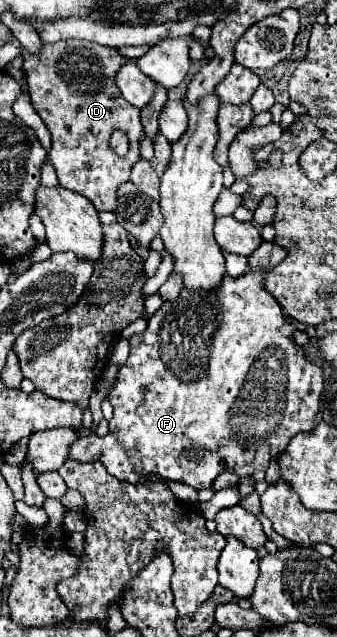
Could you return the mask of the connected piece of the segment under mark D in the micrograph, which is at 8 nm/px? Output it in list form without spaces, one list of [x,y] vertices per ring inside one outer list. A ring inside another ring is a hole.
[[[61,40],[55,44],[43,44],[43,52],[39,56],[29,54],[27,50],[23,50],[21,54],[25,56],[23,70],[27,74],[27,84],[29,84],[33,106],[51,132],[49,162],[57,170],[59,184],[67,190],[79,192],[85,198],[89,198],[99,212],[115,210],[117,208],[117,186],[129,180],[131,166],[139,160],[139,136],[145,134],[141,120],[139,120],[139,108],[129,104],[121,96],[119,88],[115,86],[115,72],[127,60],[119,56],[117,48],[87,44],[83,40]],[[115,130],[123,130],[129,136],[127,156],[117,156],[109,146],[111,134]]]

